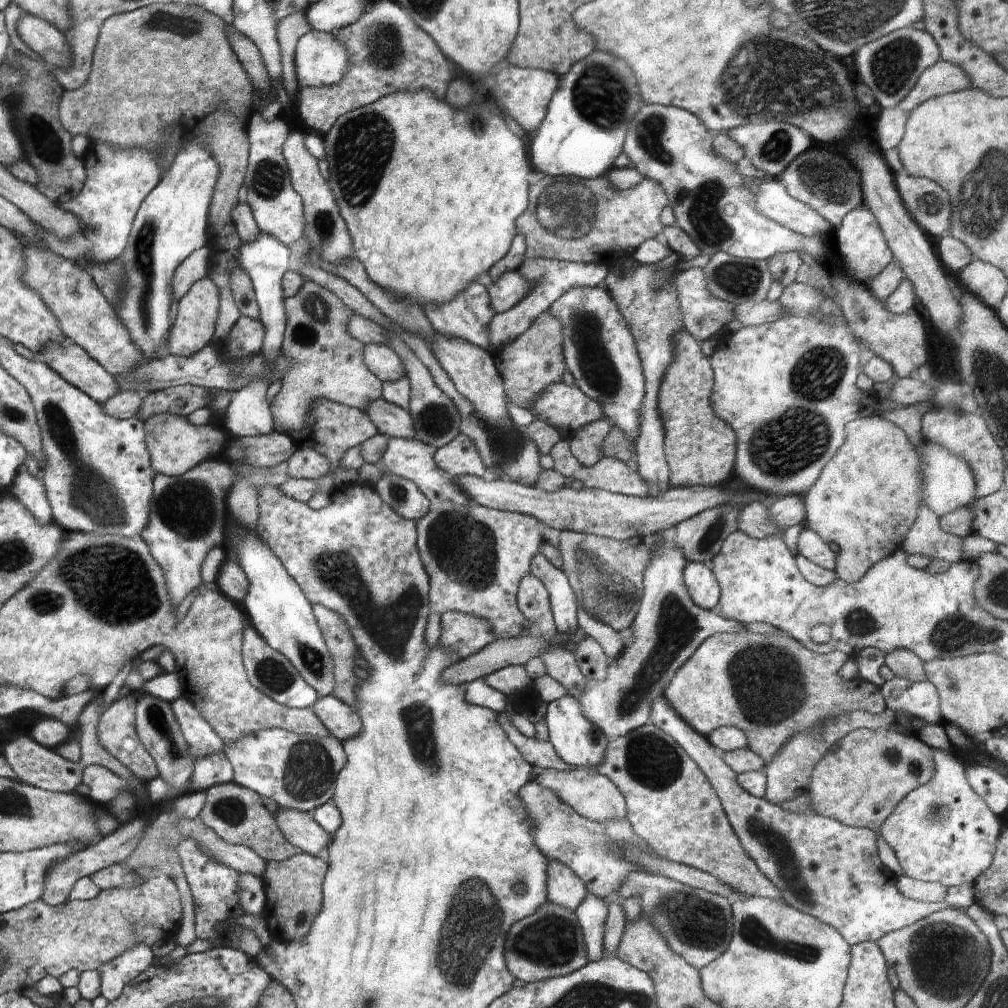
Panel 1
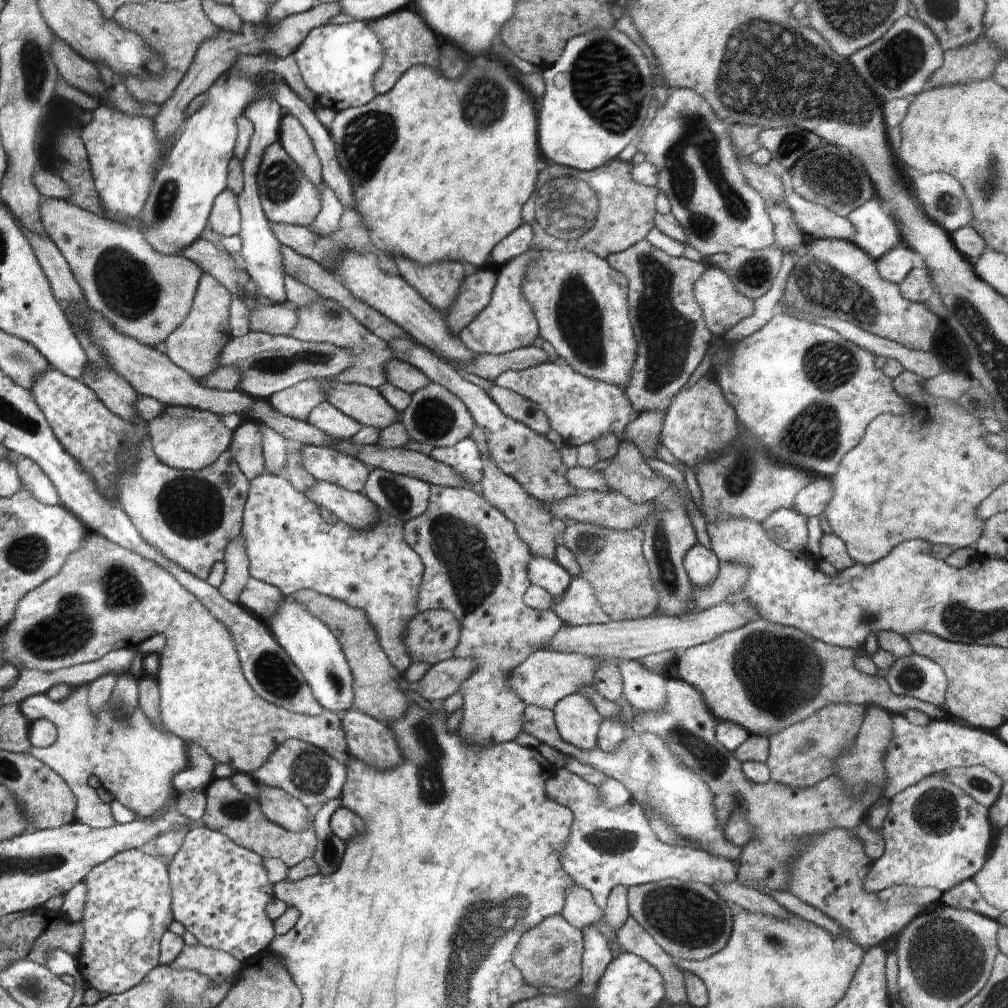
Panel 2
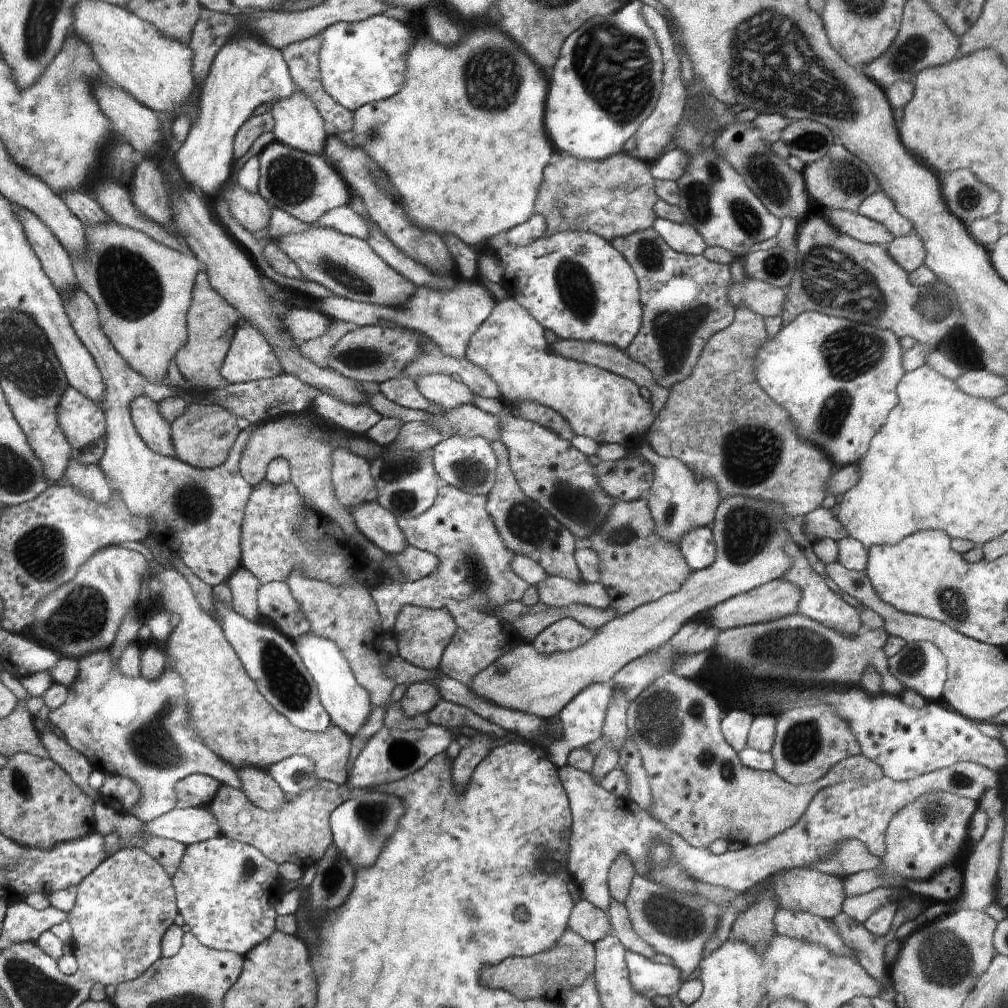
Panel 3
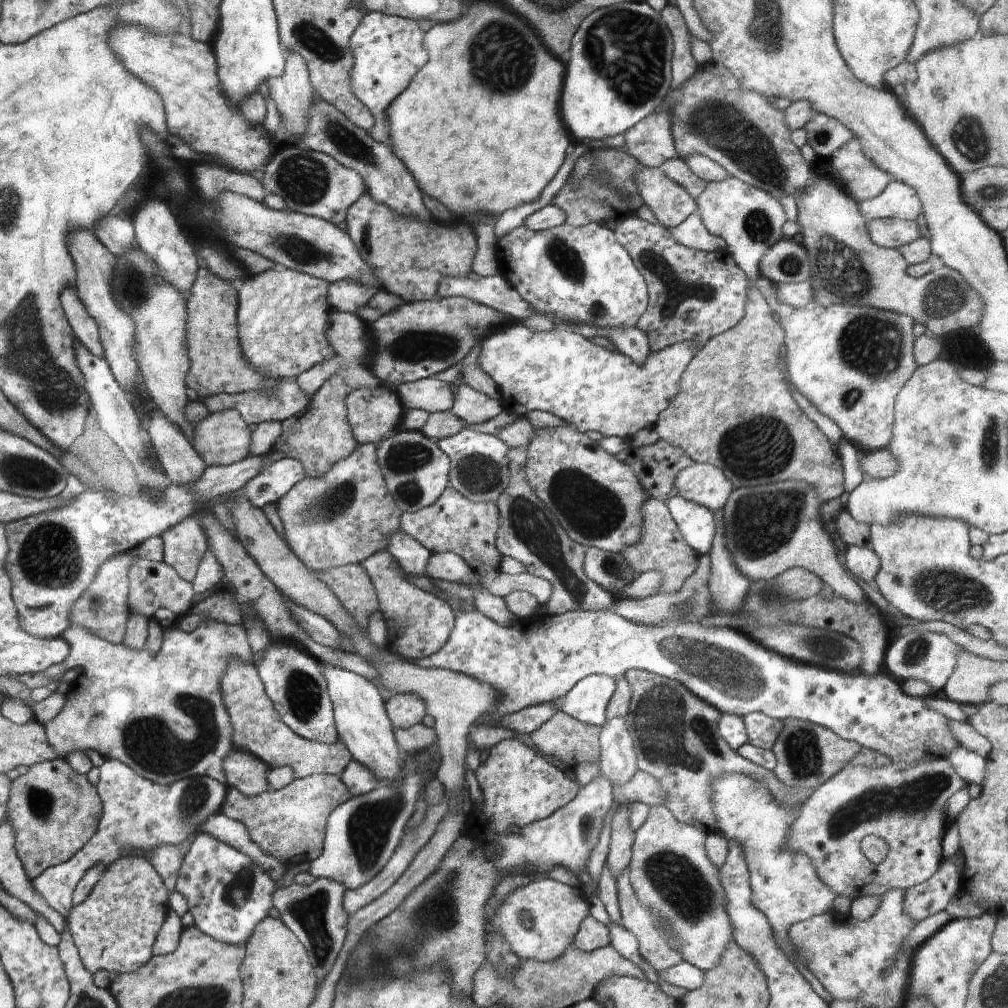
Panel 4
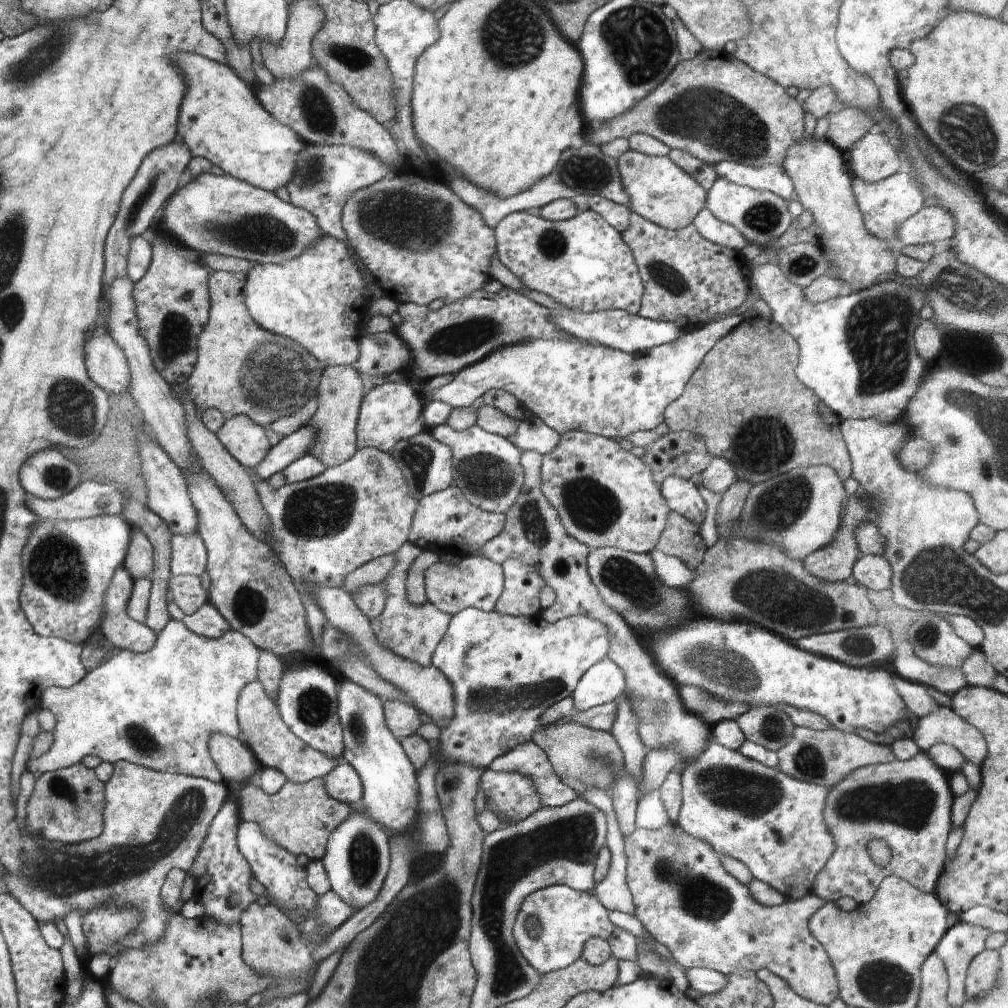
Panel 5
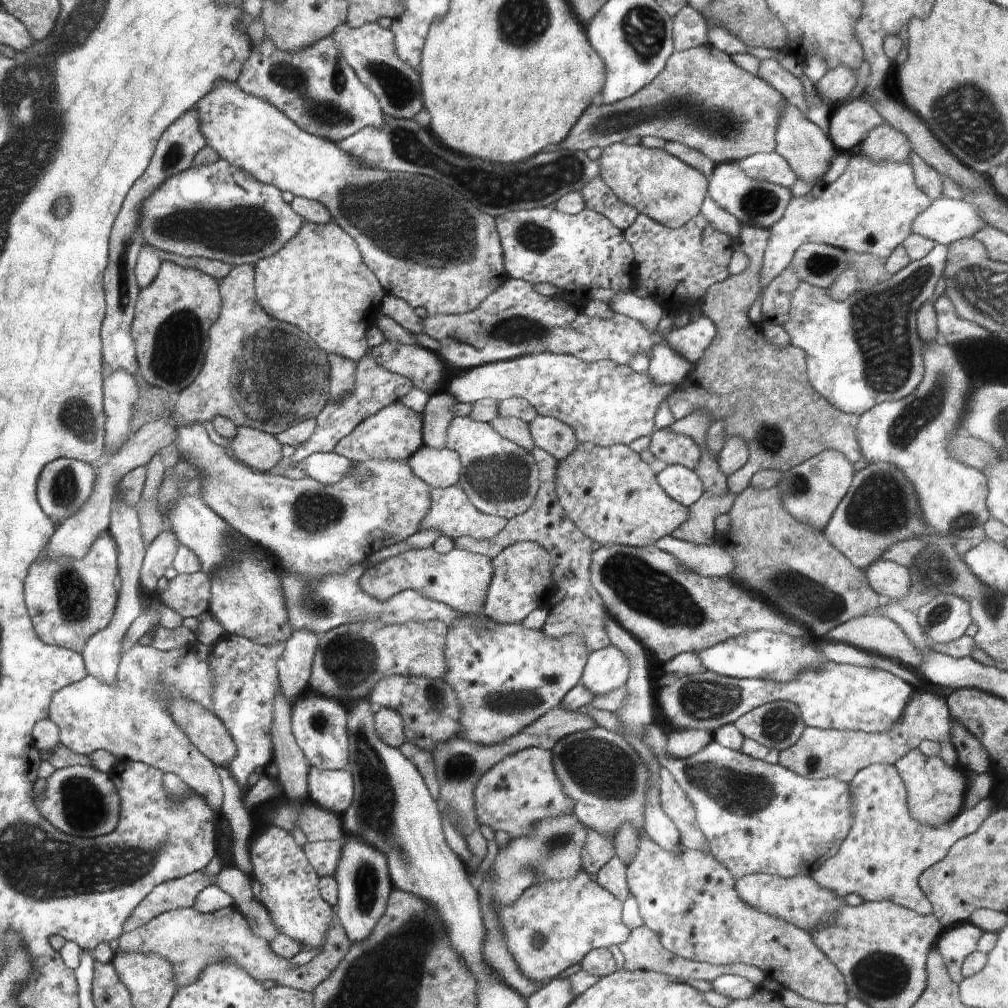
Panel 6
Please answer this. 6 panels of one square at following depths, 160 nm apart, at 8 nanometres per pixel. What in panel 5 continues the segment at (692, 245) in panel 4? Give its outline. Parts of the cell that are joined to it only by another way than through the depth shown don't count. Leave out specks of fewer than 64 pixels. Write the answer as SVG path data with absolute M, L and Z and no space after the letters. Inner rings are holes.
M704 207L695 217L693 222L700 236L714 244L736 249L740 252L746 246L747 240L734 225L722 222L716 218L708 207Z

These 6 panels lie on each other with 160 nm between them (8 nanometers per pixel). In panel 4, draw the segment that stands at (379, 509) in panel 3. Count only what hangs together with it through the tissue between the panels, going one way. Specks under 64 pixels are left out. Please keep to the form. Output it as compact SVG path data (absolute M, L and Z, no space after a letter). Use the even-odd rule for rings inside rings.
M396 530L388 538L388 544L386 544L384 551L388 552L408 574L412 574L412 576L426 575L426 564L428 564L431 553L412 536Z

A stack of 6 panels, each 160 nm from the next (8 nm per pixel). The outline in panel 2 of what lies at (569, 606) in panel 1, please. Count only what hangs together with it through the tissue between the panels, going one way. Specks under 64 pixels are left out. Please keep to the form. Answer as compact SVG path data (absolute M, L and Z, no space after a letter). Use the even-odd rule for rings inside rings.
M540 556L530 560L527 570L531 585L544 588L553 602L558 602L560 596L564 596L566 588L569 588L570 582L574 579L558 563Z

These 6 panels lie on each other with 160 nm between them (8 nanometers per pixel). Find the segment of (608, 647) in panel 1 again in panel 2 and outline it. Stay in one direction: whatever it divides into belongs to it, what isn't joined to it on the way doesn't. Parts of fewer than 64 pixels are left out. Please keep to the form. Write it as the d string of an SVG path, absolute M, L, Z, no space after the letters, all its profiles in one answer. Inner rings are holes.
M576 577L566 588L564 596L553 602L551 610L566 625L577 626L586 624L605 624L611 619L604 613L594 596L593 584ZM621 659L616 666L624 684L623 697L633 710L660 712L660 708L666 708L667 677L651 674L636 660Z

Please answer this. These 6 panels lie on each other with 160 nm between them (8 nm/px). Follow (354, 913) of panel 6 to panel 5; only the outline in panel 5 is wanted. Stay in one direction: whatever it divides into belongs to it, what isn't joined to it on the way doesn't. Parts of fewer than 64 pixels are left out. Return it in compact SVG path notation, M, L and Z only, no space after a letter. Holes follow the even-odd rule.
M363 810L351 812L345 822L330 833L327 851L321 861L331 882L331 890L355 911L372 903L382 888L391 861L391 836L389 829Z

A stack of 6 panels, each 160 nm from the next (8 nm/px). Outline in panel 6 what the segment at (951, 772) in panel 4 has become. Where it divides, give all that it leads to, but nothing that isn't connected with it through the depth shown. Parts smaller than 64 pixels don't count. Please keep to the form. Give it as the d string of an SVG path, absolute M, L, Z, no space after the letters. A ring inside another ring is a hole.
M874 763L864 767L854 775L848 785L853 790L854 824L840 845L839 851L815 870L812 878L820 886L829 888L843 897L847 894L857 894L865 901L889 900L921 915L931 915L933 906L920 888L920 875L929 866L940 862L950 852L955 842L976 832L982 822L995 811L995 802L986 798L983 804L974 811L966 809L962 815L942 823L939 827L931 827L918 822L910 814L907 788L894 765Z

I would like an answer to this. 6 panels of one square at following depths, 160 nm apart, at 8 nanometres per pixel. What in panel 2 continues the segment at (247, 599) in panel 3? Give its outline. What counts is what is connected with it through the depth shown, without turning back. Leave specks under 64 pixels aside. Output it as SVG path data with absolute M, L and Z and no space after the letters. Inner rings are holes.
M242 533L226 548L223 563L225 564L225 577L222 584L218 586L218 592L221 592L222 596L232 604L239 603L238 596L251 578Z

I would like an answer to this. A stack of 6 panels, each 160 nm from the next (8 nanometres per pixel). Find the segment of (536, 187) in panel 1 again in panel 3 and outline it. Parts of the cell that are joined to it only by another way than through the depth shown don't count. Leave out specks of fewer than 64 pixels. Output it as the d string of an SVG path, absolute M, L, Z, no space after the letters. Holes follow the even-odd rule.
M556 152L554 159L543 168L543 181L539 188L535 214L545 218L547 224L546 236L564 231L588 231L607 241L618 236L626 236L634 231L646 230L653 226L656 220L654 205L657 201L655 178L651 175L650 163L635 159L620 152L604 158L604 160L584 160L572 157L567 152Z

